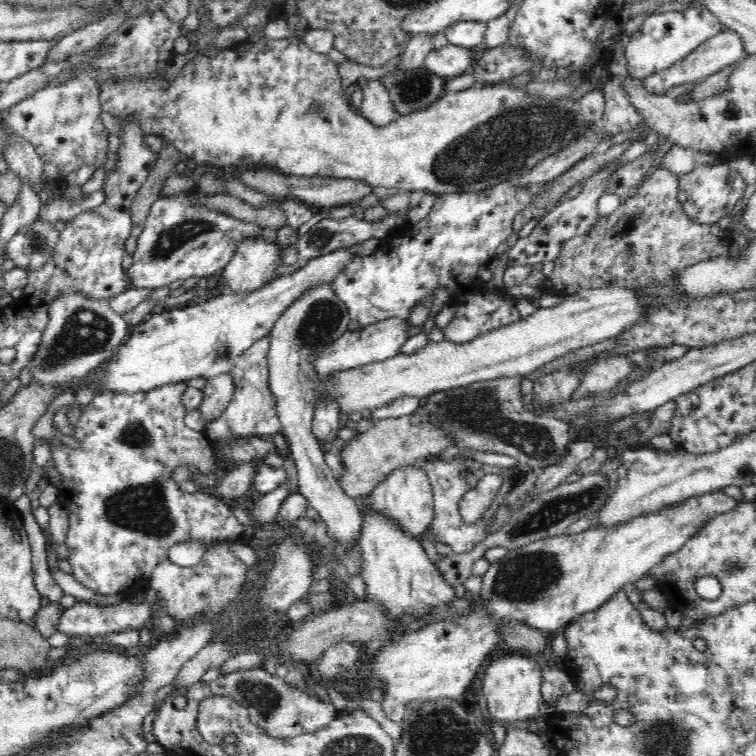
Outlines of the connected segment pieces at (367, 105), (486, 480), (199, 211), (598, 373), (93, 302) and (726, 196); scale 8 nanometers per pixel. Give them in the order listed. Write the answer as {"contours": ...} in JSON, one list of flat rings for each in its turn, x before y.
{"contours":[[[367,80,366,85,361,88,363,89,363,103,360,114,368,122,377,127,385,127,399,117,384,84,378,80]],[[484,475,480,482,469,490,462,498,459,504,461,518,466,523,479,523,485,516,488,506,496,498,498,490,504,484,502,475]],[[166,180,160,198,151,206,146,220,141,222,142,234,137,238,137,248,132,265,125,274,133,288,152,289,169,286,176,280,219,275,234,257,238,244,245,239,259,238,263,229,258,224,240,221,202,206,196,196,202,190,170,190]],[[626,355,600,359,598,364,594,362,594,359,590,359,590,368,586,370,580,386,571,395,573,400,584,398,584,396,594,396,604,390,612,389,637,368]],[[67,291,60,294,50,306,49,323,40,348,27,368,32,371,33,380,42,385,86,378,120,346,129,329,123,316,114,312,106,299,90,299,78,294,78,291]],[[727,160,714,166,704,164,694,168,688,174,678,176,678,181,678,198,683,204,684,212,694,222,708,225,717,224,720,218,730,216,747,186,743,176,737,170,730,168]]]}

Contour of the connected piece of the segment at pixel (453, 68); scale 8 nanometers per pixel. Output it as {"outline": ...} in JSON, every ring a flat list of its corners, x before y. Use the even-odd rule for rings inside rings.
{"outline":[[447,44,440,50,433,50,425,60,425,67,443,77,445,80,462,76,472,71,472,60,476,51,472,48,464,48]]}

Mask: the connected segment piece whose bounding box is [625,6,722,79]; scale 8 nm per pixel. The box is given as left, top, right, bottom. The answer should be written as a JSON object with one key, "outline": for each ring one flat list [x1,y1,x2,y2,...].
{"outline":[[703,6,700,8,690,7,690,12,686,12,684,18,664,16,660,20,660,18,654,18,653,12,646,16,640,29,630,36,630,42,628,42,628,46,625,46,627,70,634,78,646,78,658,70,670,68,682,61,690,52,720,32,722,32,722,23]]}

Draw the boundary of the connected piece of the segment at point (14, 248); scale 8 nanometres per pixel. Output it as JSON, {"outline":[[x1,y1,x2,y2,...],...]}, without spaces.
{"outline":[[36,218,32,227,21,231,11,241,6,258,12,259,16,268,32,274,34,271,42,270,42,267,54,258,58,242,60,232,55,229,54,222]]}

